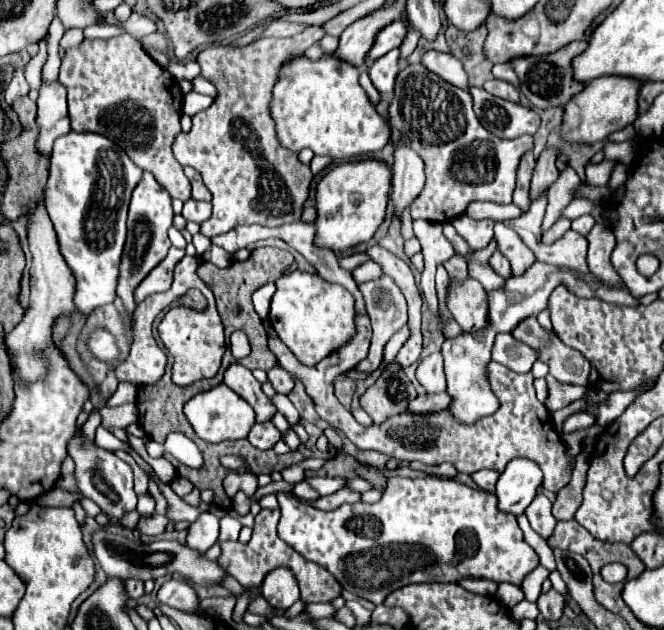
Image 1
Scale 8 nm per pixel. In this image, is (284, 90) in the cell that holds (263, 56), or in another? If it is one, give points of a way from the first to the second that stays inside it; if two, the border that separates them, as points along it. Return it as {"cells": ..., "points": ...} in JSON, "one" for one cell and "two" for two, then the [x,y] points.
{"cells":"two","points":[[298,153],[282,146],[282,143],[279,141],[274,118],[271,117],[270,104],[273,89],[278,81],[282,66],[294,58],[305,55]]}

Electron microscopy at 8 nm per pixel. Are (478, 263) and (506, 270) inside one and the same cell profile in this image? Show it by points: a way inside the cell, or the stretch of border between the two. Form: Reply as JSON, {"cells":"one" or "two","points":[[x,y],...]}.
{"cells":"two","points":[[497,252],[494,253],[494,255],[490,258],[489,263],[490,266],[494,269],[494,272],[496,272],[498,276],[501,276],[505,279]]}

